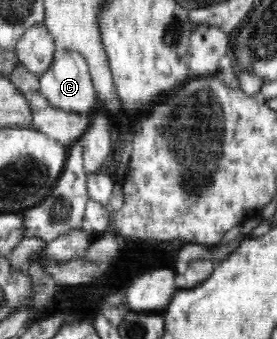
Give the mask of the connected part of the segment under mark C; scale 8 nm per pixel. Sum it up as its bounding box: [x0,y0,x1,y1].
[38,48,98,113]

